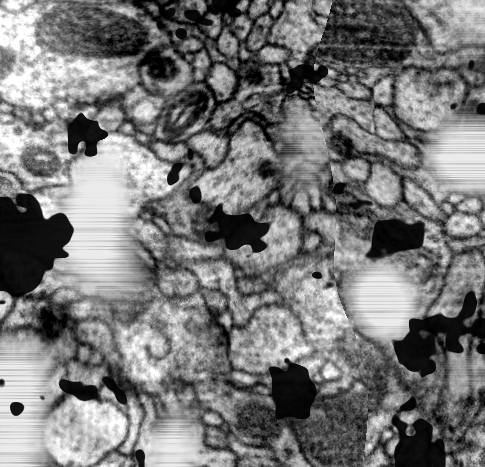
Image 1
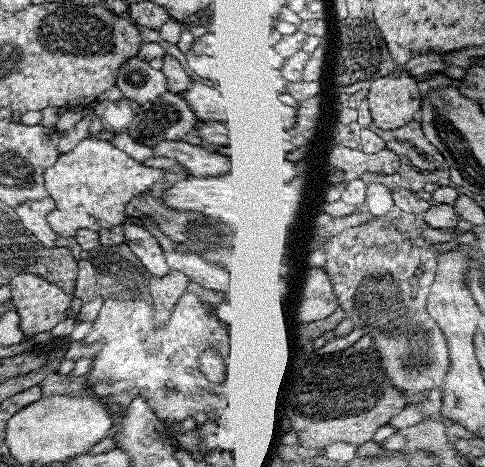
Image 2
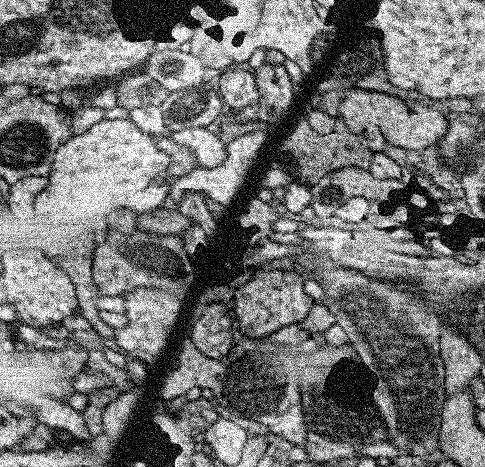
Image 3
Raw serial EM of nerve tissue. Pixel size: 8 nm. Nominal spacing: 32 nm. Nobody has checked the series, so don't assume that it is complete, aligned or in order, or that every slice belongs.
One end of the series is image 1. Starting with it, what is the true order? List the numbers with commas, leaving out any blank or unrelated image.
1, 2, 3

